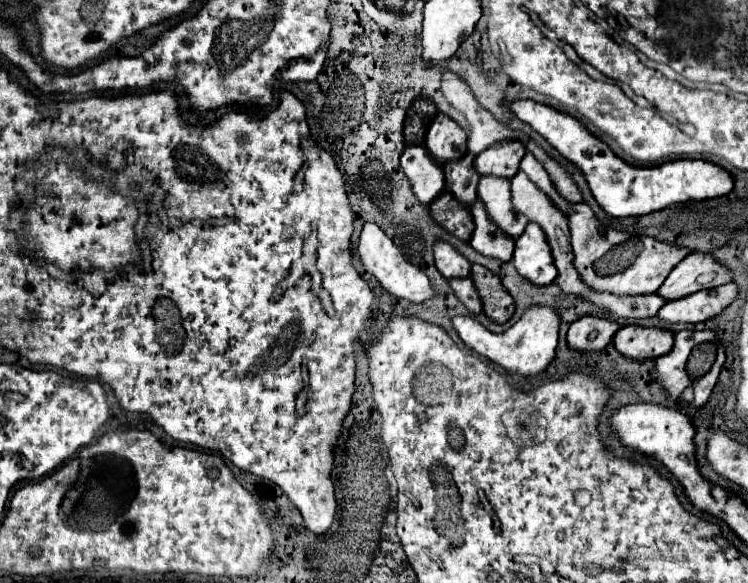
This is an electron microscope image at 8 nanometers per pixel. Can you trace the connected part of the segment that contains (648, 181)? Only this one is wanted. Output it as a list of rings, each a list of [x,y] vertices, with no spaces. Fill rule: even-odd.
[[[512,101],[508,109],[526,125],[530,125],[536,133],[540,133],[562,157],[566,157],[574,167],[578,167],[590,187],[596,203],[616,219],[622,217],[642,217],[648,213],[662,211],[676,203],[688,201],[704,201],[730,193],[732,177],[714,163],[700,159],[678,159],[668,161],[658,167],[632,167],[624,163],[620,157],[612,153],[612,149],[592,137],[582,123],[572,119],[570,115],[558,113],[552,107],[540,105],[536,101]]]

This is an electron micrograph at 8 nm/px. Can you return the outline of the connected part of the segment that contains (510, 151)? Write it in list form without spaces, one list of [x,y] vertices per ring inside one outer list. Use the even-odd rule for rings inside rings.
[[[520,141],[496,143],[496,147],[490,147],[488,151],[484,151],[484,155],[478,155],[474,159],[474,169],[480,175],[512,179],[512,175],[518,173],[518,165],[524,155],[526,149],[524,145],[520,145]]]

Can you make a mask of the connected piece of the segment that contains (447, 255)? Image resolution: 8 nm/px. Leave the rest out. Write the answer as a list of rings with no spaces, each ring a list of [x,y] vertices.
[[[438,241],[434,245],[434,261],[444,279],[466,279],[470,277],[470,263],[448,243]]]

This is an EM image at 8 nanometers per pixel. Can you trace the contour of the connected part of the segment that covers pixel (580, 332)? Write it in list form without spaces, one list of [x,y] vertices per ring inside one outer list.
[[[584,317],[572,323],[568,329],[568,349],[574,351],[602,351],[620,329],[618,323],[598,319],[598,317]]]

